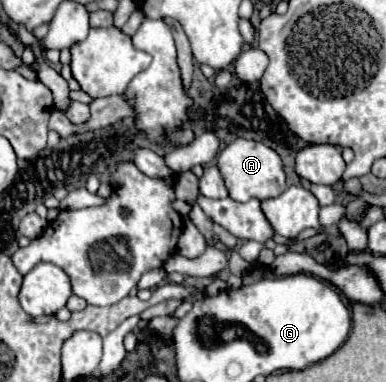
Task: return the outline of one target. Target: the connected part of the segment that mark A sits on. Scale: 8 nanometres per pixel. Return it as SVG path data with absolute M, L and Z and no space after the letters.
M235 139L229 143L217 157L217 167L225 179L229 197L235 201L249 201L249 199L269 199L277 197L287 189L285 183L285 171L279 155L269 149L267 145L261 145L257 141L249 139Z

